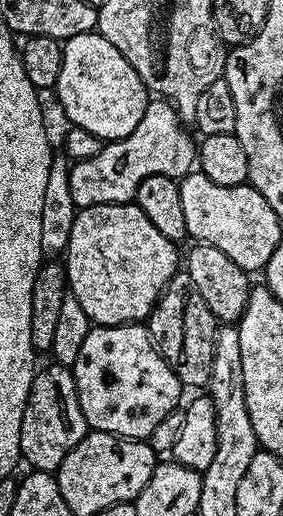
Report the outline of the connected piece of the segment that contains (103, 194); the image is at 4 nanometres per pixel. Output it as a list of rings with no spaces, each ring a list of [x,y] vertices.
[[[147,101],[140,124],[128,136],[107,141],[92,160],[71,165],[70,187],[75,207],[133,202],[140,180],[148,180],[148,176],[185,178],[196,166],[196,142],[185,129],[189,130],[169,102]]]

